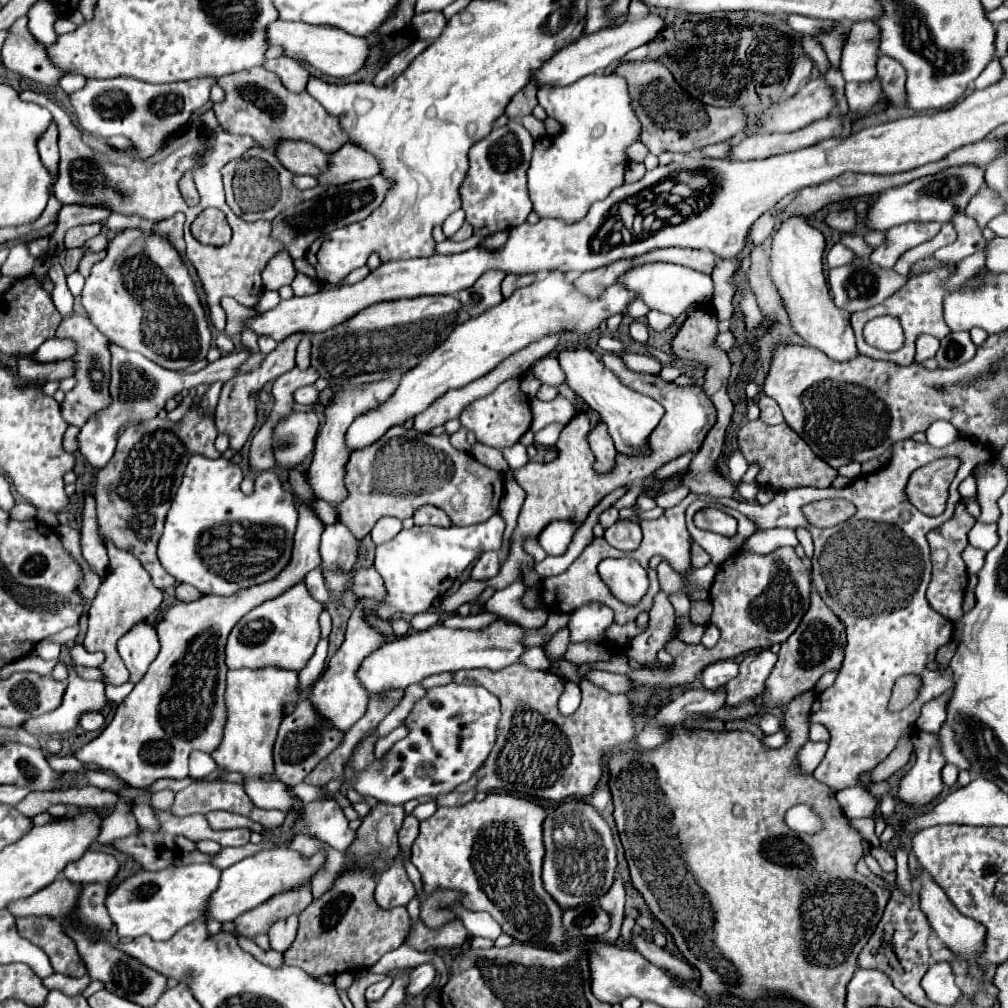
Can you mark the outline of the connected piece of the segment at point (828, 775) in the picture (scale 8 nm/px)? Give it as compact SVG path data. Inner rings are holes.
M960 435L958 443L952 443L944 449L936 449L928 443L919 443L913 439L907 439L897 442L892 447L892 459L888 461L886 467L880 467L878 471L874 471L874 475L864 475L860 479L856 479L852 485L836 489L836 487L828 487L828 489L814 489L814 487L798 487L798 489L788 489L782 491L774 501L766 503L766 505L752 505L752 503L738 503L738 501L730 501L734 503L734 507L752 517L760 529L768 529L768 527L806 527L812 533L814 539L814 575L820 575L820 589L818 595L824 599L824 603L832 609L834 615L838 615L838 619L846 625L846 635L848 635L848 643L846 643L846 657L844 663L838 671L838 677L834 681L832 687L828 687L824 693L818 695L818 699L812 705L812 713L810 713L810 721L812 723L822 723L828 727L830 731L830 747L828 753L824 757L824 761L816 767L814 777L818 777L822 783L834 787L836 791L846 789L846 787L854 787L858 785L858 775L864 771L874 769L880 761L884 761L892 749L896 747L896 743L900 741L900 737L904 735L912 735L912 731L916 729L916 721L920 717L920 709L924 703L940 697L942 693L948 693L954 683L952 679L946 679L940 671L928 671L926 665L928 661L932 661L936 657L936 651L950 643L952 633L954 633L954 625L944 619L940 613L936 613L928 599L926 599L926 589L930 583L930 571L932 571L932 563L930 563L930 547L928 547L928 539L926 533L940 527L944 521L948 521L954 515L956 503L962 499L958 493L958 485L962 483L962 479L966 475L972 475L974 467L978 463L990 461L994 455L992 451L982 445L980 441L974 441L972 437ZM944 457L956 457L960 461L960 467L956 471L956 477L950 485L950 499L946 505L946 511L938 517L928 517L924 513L920 513L918 509L914 509L914 505L908 501L906 497L906 483L910 479L910 473L916 471L922 465L928 465L936 459L944 459ZM820 499L848 499L856 505L856 513L830 529L818 529L814 525L810 525L802 513L802 507L812 503L812 501L820 501ZM862 521L874 521L874 523L888 523L888 525L864 525ZM906 673L916 673L922 677L922 689L918 699L908 705L906 709L898 711L898 713L888 713L888 701L892 695L892 687L896 683L898 677L906 675Z

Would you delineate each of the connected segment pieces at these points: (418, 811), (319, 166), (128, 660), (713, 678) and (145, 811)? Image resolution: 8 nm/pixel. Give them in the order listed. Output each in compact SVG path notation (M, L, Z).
M428 801L428 803L420 803L414 811L412 811L412 815L418 819L418 821L424 821L424 819L428 819L430 815L434 815L436 813L436 803L434 801Z
M284 143L284 147L278 147L276 157L294 175L318 177L328 167L328 153L310 143Z
M138 623L134 627L134 631L126 633L120 639L118 653L130 671L132 683L138 683L146 675L146 671L148 671L150 663L156 659L158 651L160 651L160 645L158 645L156 629L148 623Z
M716 661L702 671L702 685L706 689L714 689L714 687L726 685L736 675L738 675L738 663L736 661Z
M146 804L134 805L132 809L139 827L156 832L159 830L160 825L154 815L154 810Z

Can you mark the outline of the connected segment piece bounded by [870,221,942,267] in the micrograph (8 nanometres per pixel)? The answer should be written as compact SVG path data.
M904 223L904 225L896 225L890 231L886 231L886 241L876 247L870 255L872 263L878 263L880 267L894 267L894 263L898 261L898 257L932 239L938 231L940 231L940 223Z

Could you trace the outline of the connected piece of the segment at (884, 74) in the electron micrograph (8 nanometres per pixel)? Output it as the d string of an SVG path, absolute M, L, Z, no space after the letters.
M880 53L878 57L878 75L882 79L884 85L884 95L888 97L888 101L896 107L904 107L906 101L906 69L892 57L886 57Z

